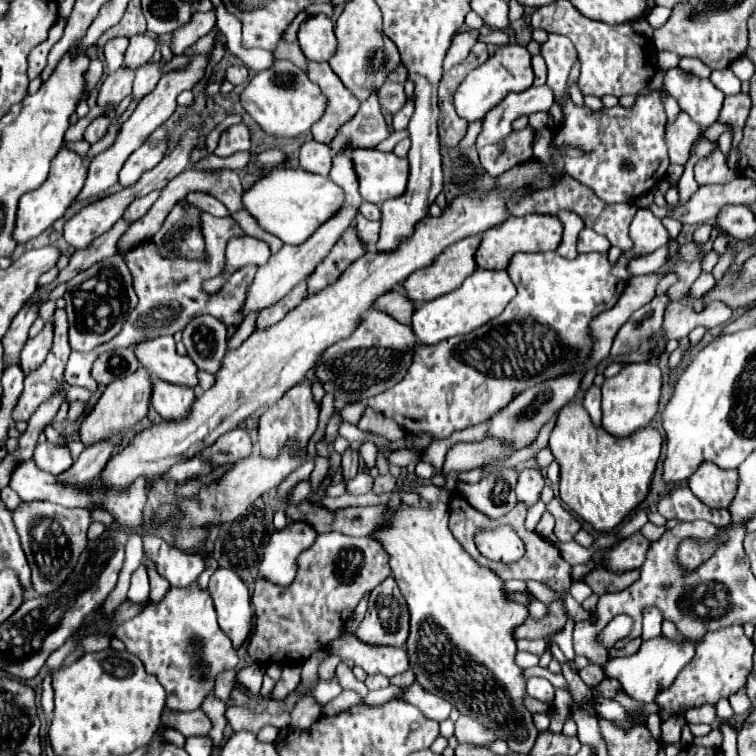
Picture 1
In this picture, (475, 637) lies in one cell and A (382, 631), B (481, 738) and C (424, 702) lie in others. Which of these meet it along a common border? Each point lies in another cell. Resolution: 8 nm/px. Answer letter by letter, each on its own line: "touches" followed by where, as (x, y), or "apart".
A: touches (406, 605)
B: touches (480, 723)
C: touches (435, 694)

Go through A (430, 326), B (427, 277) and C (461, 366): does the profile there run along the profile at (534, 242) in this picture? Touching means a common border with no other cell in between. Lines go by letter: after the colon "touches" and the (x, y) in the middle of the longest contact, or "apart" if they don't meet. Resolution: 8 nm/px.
A: touches (491, 269)
B: touches (476, 251)
C: touches (528, 252)

